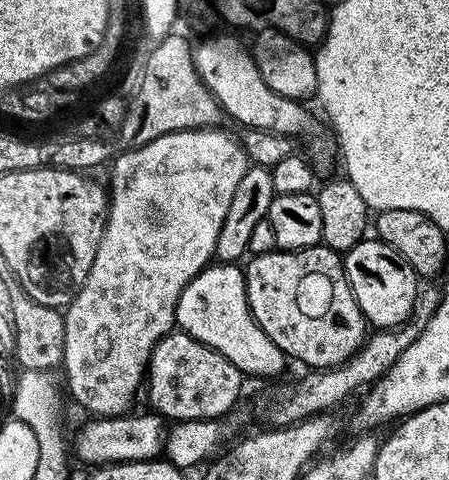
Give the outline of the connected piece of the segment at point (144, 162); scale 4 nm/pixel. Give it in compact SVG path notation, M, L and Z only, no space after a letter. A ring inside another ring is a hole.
M212 128L209 130L182 130L161 136L144 146L127 148L124 154L112 161L111 186L109 182L109 205L107 208L107 223L105 232L101 236L101 244L97 248L97 256L93 259L93 268L89 268L89 276L63 314L65 324L65 352L63 353L62 369L67 370L65 374L65 386L71 394L95 416L113 418L120 414L126 414L132 409L135 402L135 393L140 393L147 377L147 365L151 363L151 353L166 334L176 329L177 323L175 313L177 312L177 300L181 292L201 271L215 258L217 238L221 236L221 226L225 224L225 216L229 213L229 204L233 201L233 192L237 192L237 184L241 184L241 176L245 176L249 159L243 151L242 141L231 134L226 134L223 128Z

